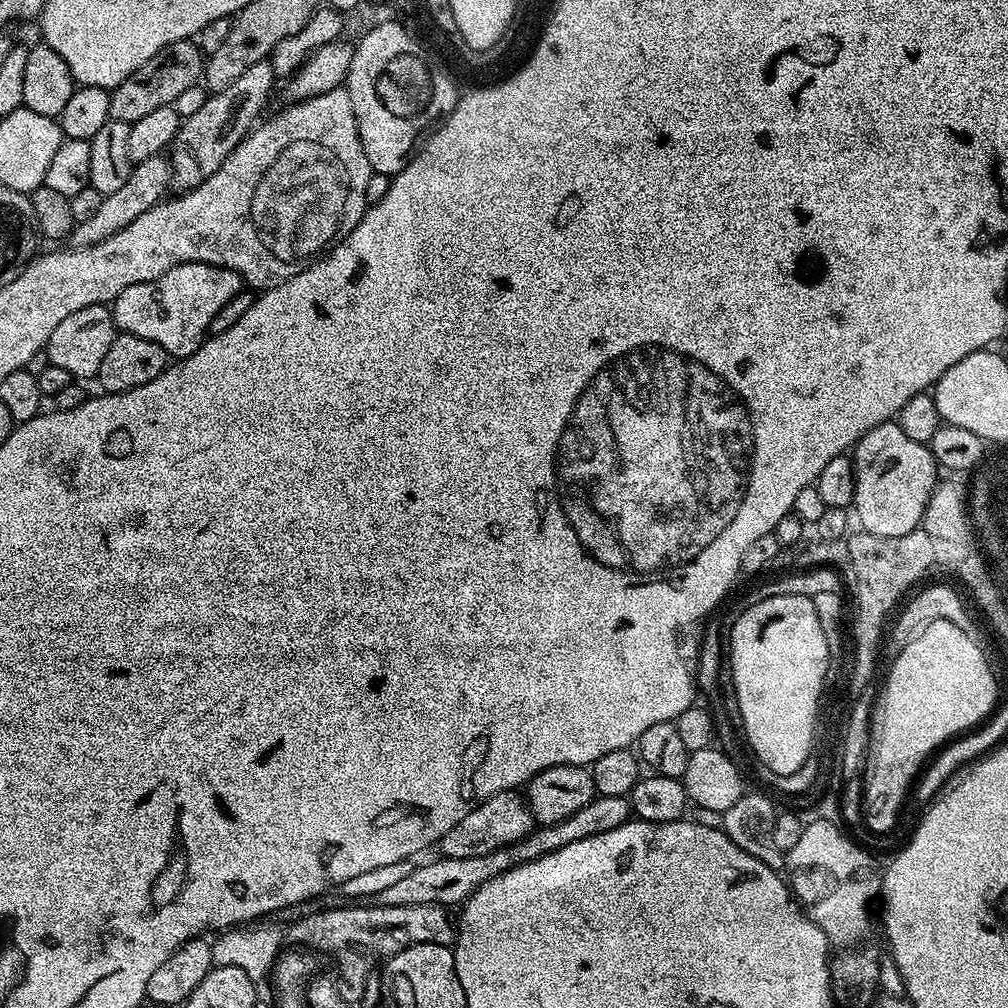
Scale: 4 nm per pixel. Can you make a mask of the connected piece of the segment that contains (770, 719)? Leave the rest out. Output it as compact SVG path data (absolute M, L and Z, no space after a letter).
M780 596L766 598L751 606L742 614L740 623L734 625L734 650L732 651L732 681L738 698L738 710L740 711L739 727L746 730L746 738L752 747L752 756L764 756L764 764L772 764L776 772L792 772L800 760L804 760L804 752L808 752L808 736L817 736L816 713L820 709L820 692L823 690L823 680L826 678L828 668L828 647L826 646L826 634L822 634L822 622L818 622L818 610L814 610L814 602L811 596Z

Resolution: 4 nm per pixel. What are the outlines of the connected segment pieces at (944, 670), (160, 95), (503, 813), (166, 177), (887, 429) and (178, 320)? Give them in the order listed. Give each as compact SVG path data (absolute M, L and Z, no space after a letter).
M930 622L930 626L926 626L918 638L911 640L891 658L892 669L888 672L884 693L881 691L878 696L880 717L875 717L870 732L872 757L867 757L862 768L862 824L872 832L888 832L895 826L900 816L900 803L907 792L909 795L929 757L953 738L975 729L976 724L989 715L987 707L992 704L993 697L988 668L980 661L980 654L972 648L970 641L963 638L961 628L954 626L954 622Z
M179 40L164 47L146 65L140 66L110 92L110 117L128 125L150 114L153 110L171 107L179 94L196 84L203 75L204 54L192 40Z
M516 790L499 792L488 800L480 801L474 810L470 810L470 814L466 814L466 818L462 818L462 822L458 822L458 826L454 826L454 830L446 830L438 848L450 858L474 858L478 854L490 854L490 850L498 850L526 838L533 827L527 799Z
M161 154L154 158L146 158L146 162L133 167L130 178L126 178L126 183L121 189L114 190L113 194L104 197L102 205L98 206L98 211L92 218L77 224L73 228L70 237L71 243L75 247L84 247L86 245L96 245L98 242L105 241L106 238L113 237L119 230L124 230L134 222L134 218L139 218L146 214L154 205L165 199L172 182L172 161L167 155Z
M889 422L867 432L854 445L850 459L856 479L852 508L863 531L896 536L910 534L921 527L930 494L938 483L938 465L929 445L913 442L902 434L899 424Z
M183 264L174 266L174 270L166 270L162 278L154 278L150 282L138 282L134 286L126 286L122 294L113 300L112 321L120 332L129 332L138 338L146 338L146 342L158 342L162 350L168 352L169 357L183 358L194 354L209 335L208 327L214 322L214 314L230 302L242 290L240 275L234 270L226 270L222 266L213 264Z

